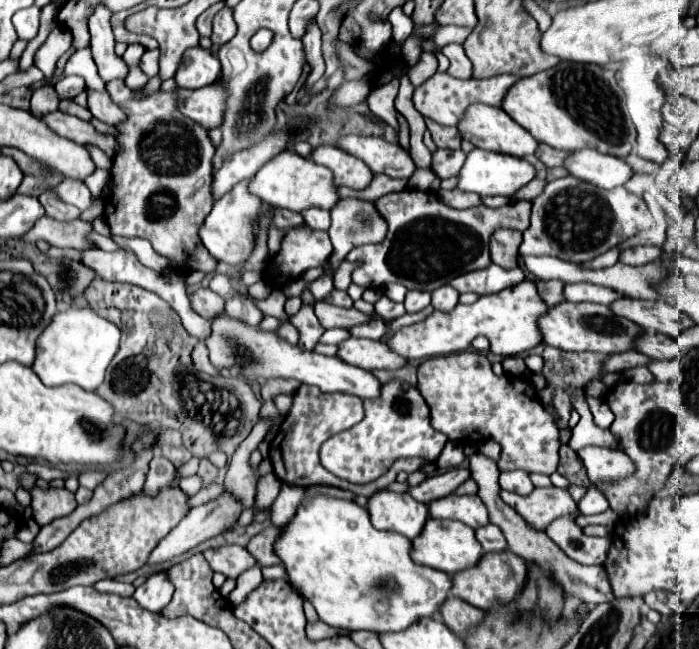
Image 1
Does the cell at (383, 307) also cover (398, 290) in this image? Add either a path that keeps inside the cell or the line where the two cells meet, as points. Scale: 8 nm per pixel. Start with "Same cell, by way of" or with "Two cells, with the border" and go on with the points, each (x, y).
Two cells, with the border (384, 295), (388, 296), (388, 298), (390, 298), (390, 300), (393, 300), (394, 302), (403, 303)

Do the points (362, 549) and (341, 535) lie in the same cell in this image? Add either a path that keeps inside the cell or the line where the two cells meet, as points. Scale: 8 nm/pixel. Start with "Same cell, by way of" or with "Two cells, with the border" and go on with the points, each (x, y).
Same cell, by way of (352, 540)

